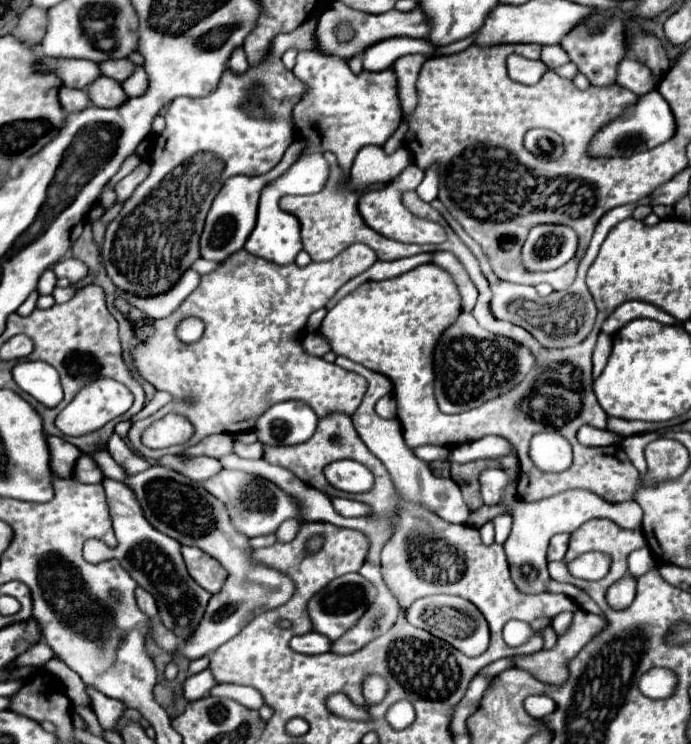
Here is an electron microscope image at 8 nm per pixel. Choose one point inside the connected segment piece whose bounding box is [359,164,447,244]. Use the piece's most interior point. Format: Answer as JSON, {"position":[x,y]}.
{"position":[383,211]}

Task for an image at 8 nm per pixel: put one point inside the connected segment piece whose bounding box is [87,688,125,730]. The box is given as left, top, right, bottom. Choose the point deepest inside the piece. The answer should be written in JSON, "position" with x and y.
{"position":[108,711]}

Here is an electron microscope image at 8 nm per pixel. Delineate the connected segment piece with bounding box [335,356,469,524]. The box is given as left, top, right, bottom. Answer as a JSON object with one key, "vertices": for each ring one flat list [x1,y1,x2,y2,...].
{"vertices":[[337,358,335,360,337,366,349,370,349,372,355,372,359,376,363,376,367,382,369,382,369,388,363,396,363,402,361,406,355,410,355,414,351,416,353,418,353,426,357,430,360,438,363,440,367,448,385,464,385,468,389,470,393,482,395,482,395,488,399,490,399,494,405,498,405,500,411,500,411,502,419,502,419,504,427,504,427,508,431,508,431,512,439,514,443,520,451,522,451,524,467,524,467,518,469,518,469,508,467,504,463,504,463,496,461,496,461,490,459,486,453,482,453,480,439,480,431,474,429,470,429,464,423,462,421,458,417,458,413,454,413,450,405,444,403,440,403,432,401,432,401,422,397,418,391,418,391,420,385,420,381,418,377,412,375,412,375,402,393,391,393,384,387,376,373,372,369,368,363,368,361,364,355,364,347,358]]}

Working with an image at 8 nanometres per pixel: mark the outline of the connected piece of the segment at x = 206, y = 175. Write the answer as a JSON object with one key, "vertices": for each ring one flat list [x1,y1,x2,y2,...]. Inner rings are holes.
{"vertices":[[313,16,295,32,279,34,271,48,271,58,259,68,249,68,247,76,231,76,231,70,227,70,219,88,209,96,175,98,167,106,167,128,155,138,151,148,151,174,135,188,105,232,103,266,117,288,137,298,167,292,201,258,199,236,203,220,223,182,235,174,261,176,279,164,295,140,291,126,293,104,305,92,303,82,285,70,281,54,293,46,299,50,313,46,315,24,317,18],[255,90,263,90,257,98,267,108,265,120,255,120,243,110]]}

